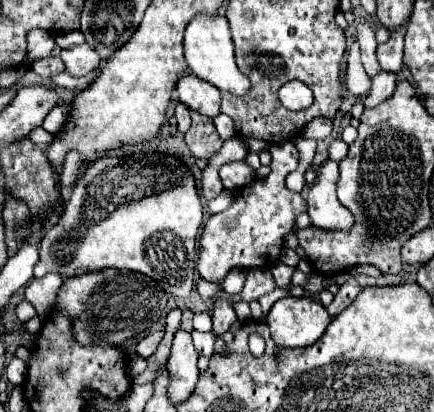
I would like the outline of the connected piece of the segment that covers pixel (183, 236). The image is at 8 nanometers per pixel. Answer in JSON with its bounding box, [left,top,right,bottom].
[34,152,204,298]

